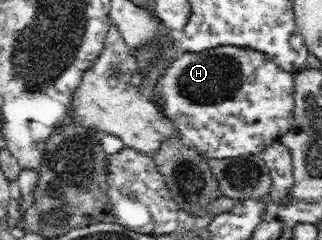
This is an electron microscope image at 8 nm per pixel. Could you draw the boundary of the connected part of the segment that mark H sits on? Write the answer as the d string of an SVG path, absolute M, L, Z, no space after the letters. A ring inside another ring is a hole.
M220 46L199 52L180 52L166 75L157 81L157 105L174 122L184 145L195 146L208 158L224 159L255 154L279 141L294 123L294 74L282 70L262 51Z

